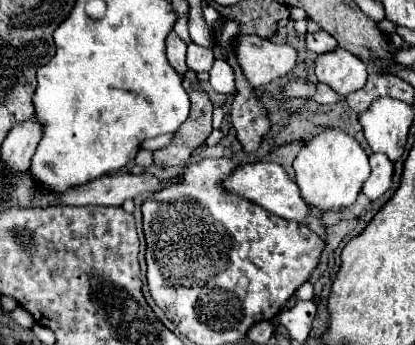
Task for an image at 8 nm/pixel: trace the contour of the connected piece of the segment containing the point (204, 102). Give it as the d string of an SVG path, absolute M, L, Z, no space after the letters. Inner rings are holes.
M192 70L184 74L184 90L190 96L190 116L176 132L172 144L154 152L154 164L158 168L184 166L192 152L202 146L212 132L212 102L200 88Z

